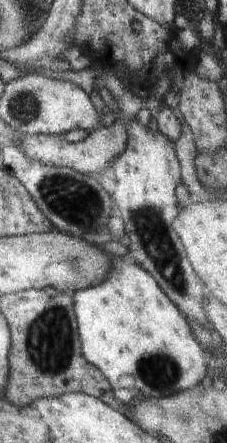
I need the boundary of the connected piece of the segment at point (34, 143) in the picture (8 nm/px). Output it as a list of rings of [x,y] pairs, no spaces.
[[[116,117],[116,121],[107,128],[98,128],[92,132],[89,132],[86,135],[86,138],[81,140],[80,142],[67,142],[60,138],[59,135],[50,135],[50,134],[30,134],[24,135],[19,134],[21,137],[21,143],[18,147],[31,159],[38,160],[43,164],[50,164],[53,166],[60,166],[63,168],[70,168],[76,171],[79,171],[81,174],[88,174],[89,176],[92,173],[98,174],[102,173],[104,169],[108,167],[108,163],[116,157],[118,157],[127,146],[127,127],[122,127],[120,123],[118,123],[118,117]]]

